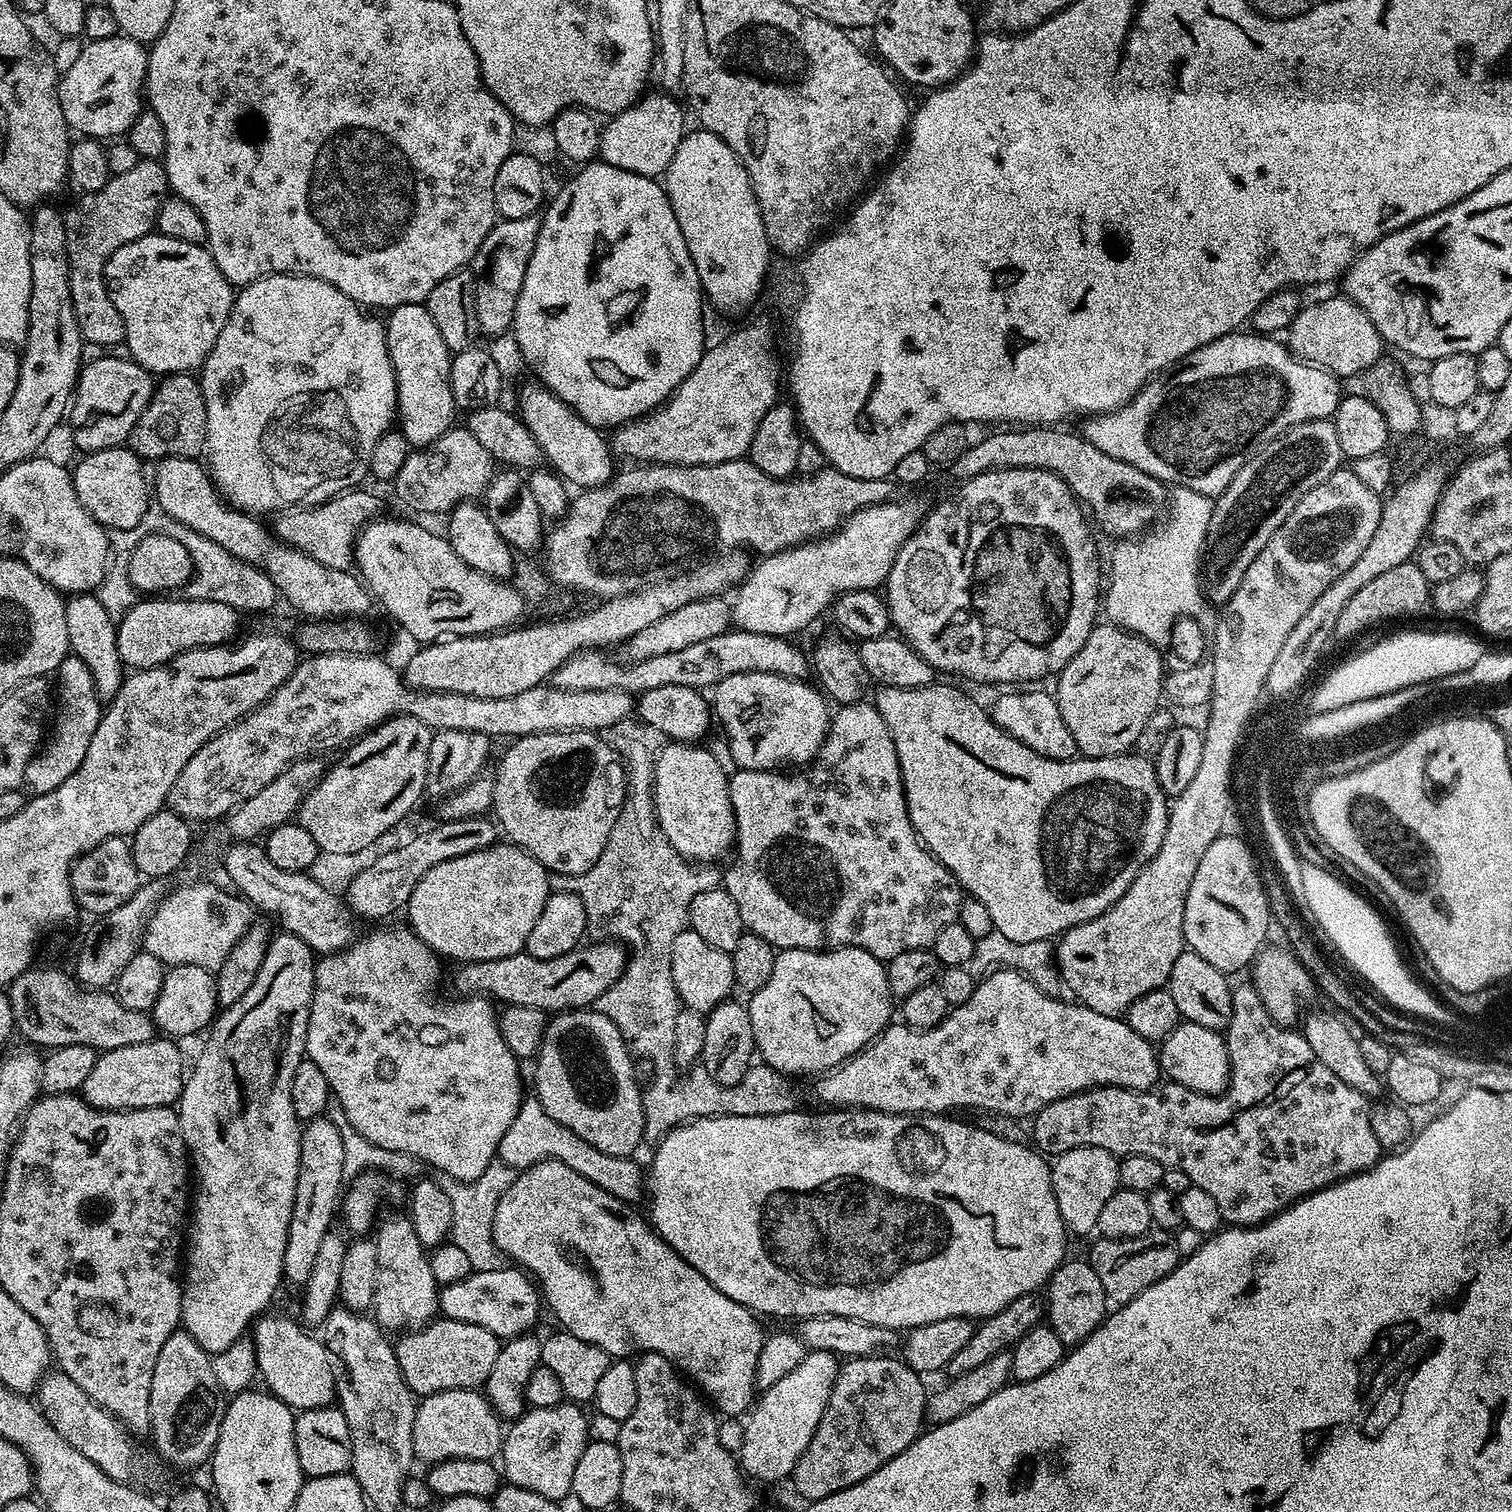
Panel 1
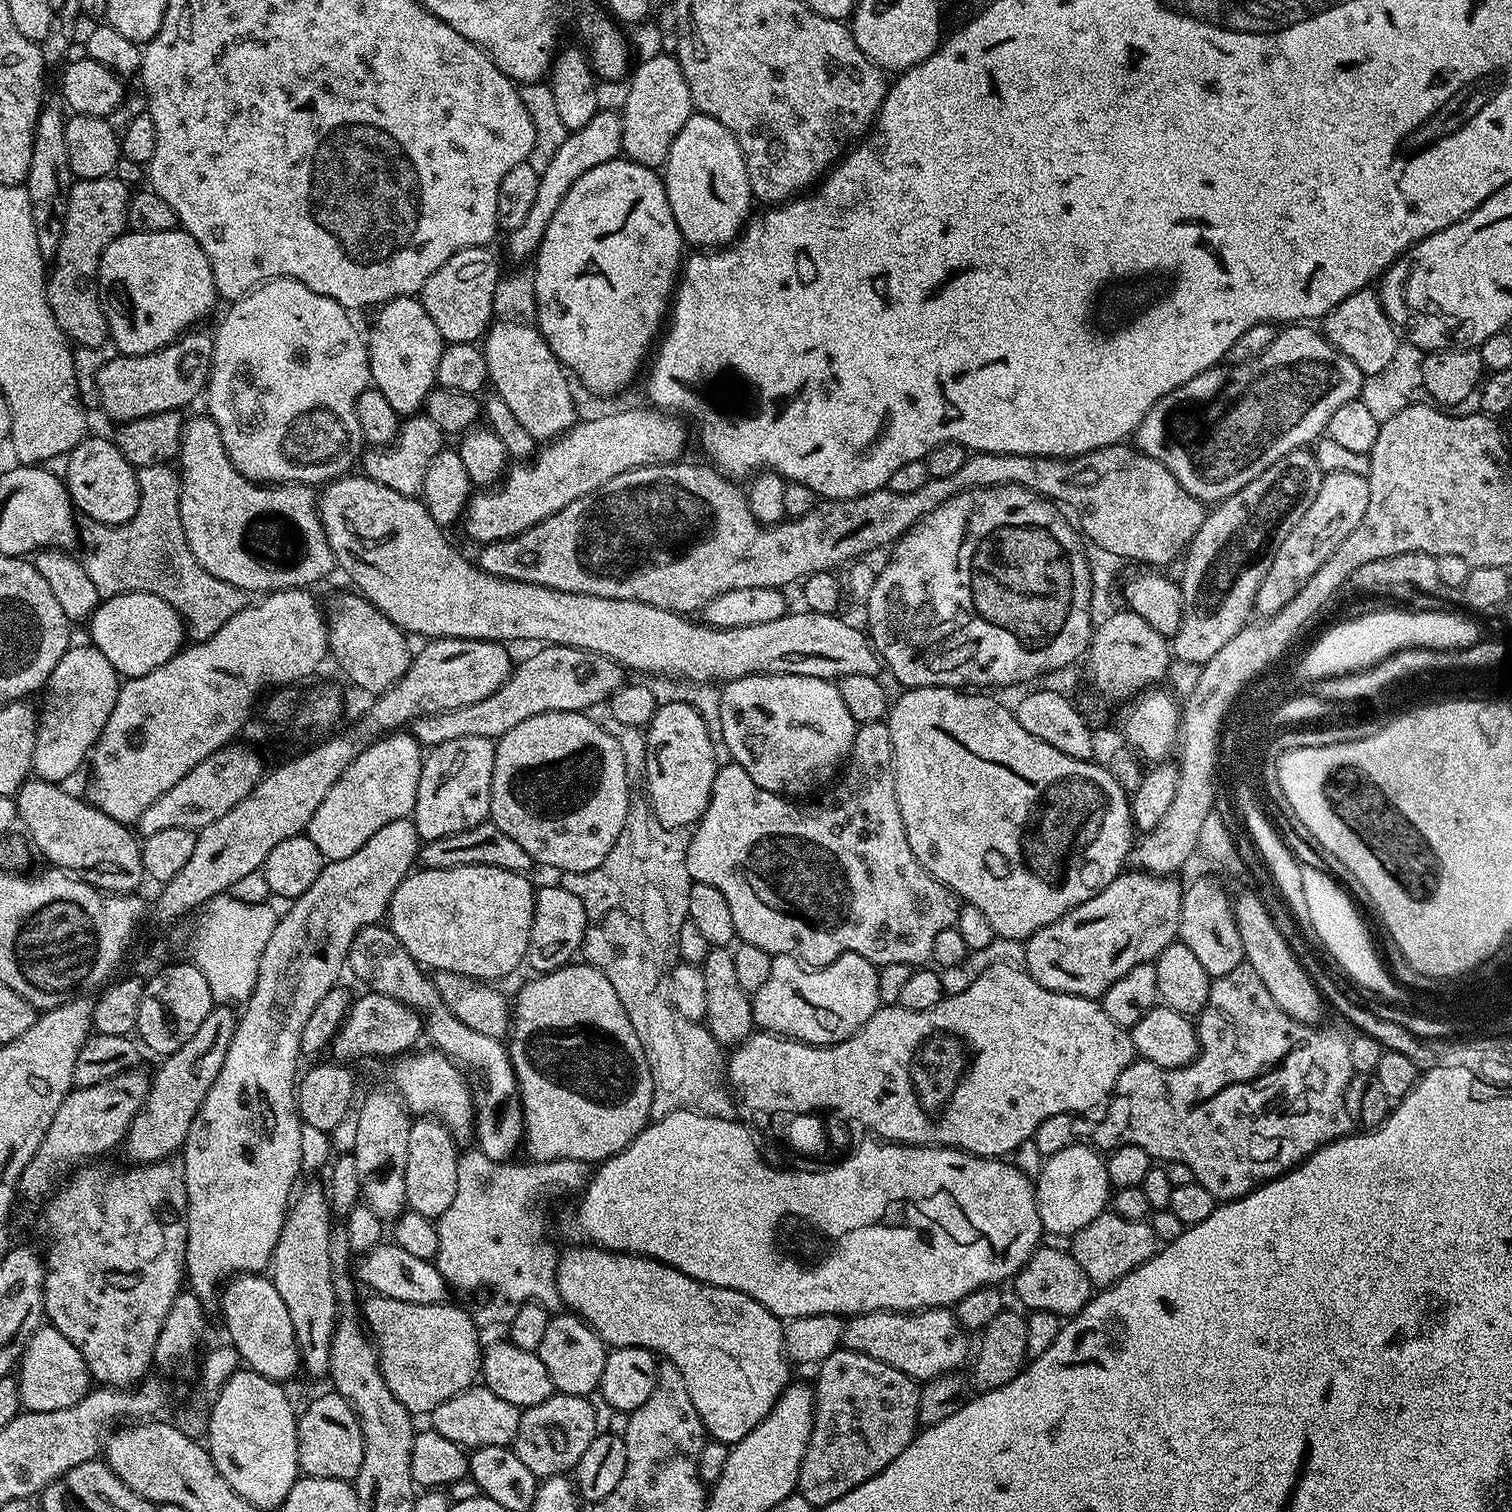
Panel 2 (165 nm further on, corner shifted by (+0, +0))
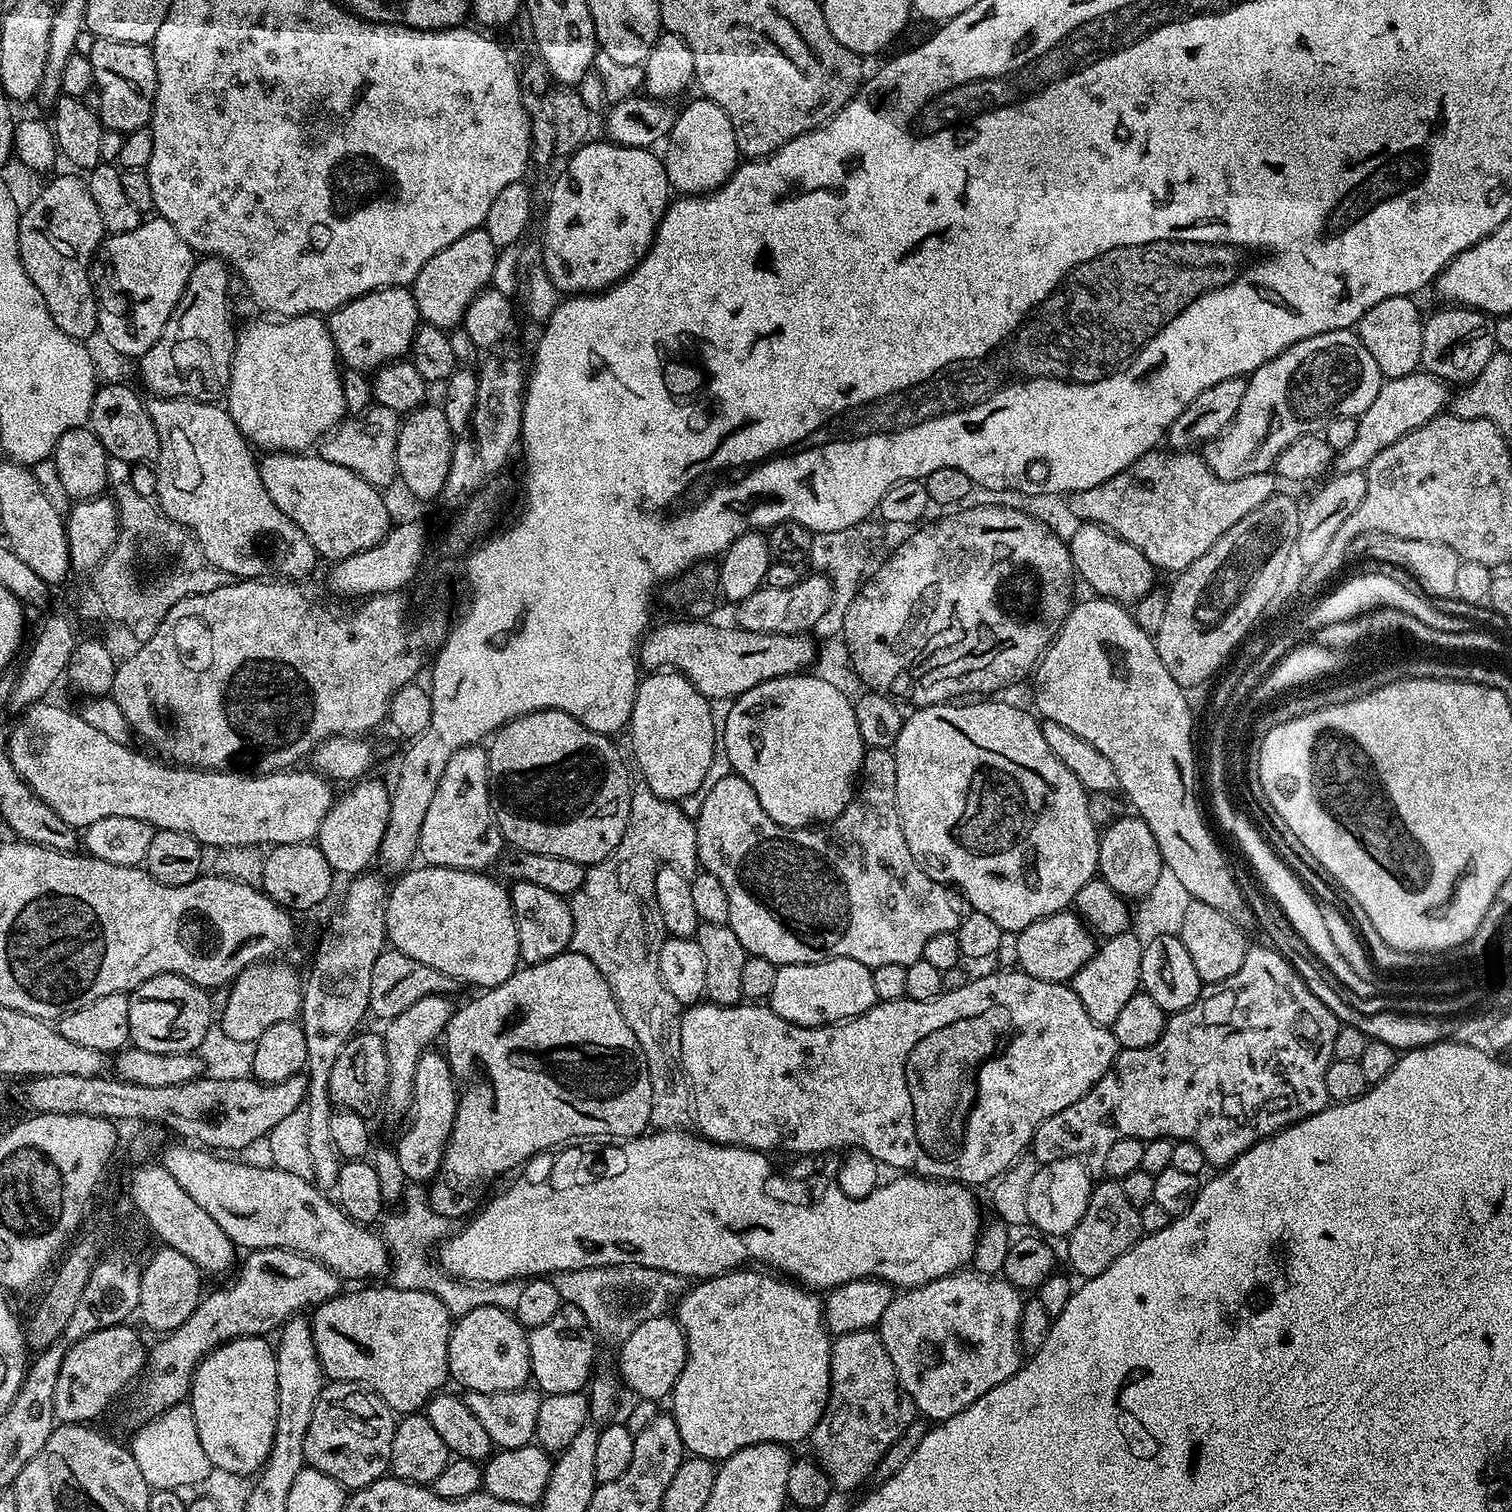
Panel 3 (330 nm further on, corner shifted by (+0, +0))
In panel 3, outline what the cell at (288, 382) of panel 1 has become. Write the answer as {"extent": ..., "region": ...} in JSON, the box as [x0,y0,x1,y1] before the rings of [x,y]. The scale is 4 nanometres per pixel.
{"extent":[226,315,345,453],"region":[[[319,315],[268,318],[265,324],[241,327],[236,338],[226,393],[228,413],[249,445],[257,449],[264,448],[260,450],[268,452],[307,453],[315,449],[345,419],[341,371],[342,365],[336,355],[334,338],[327,323]]]}

